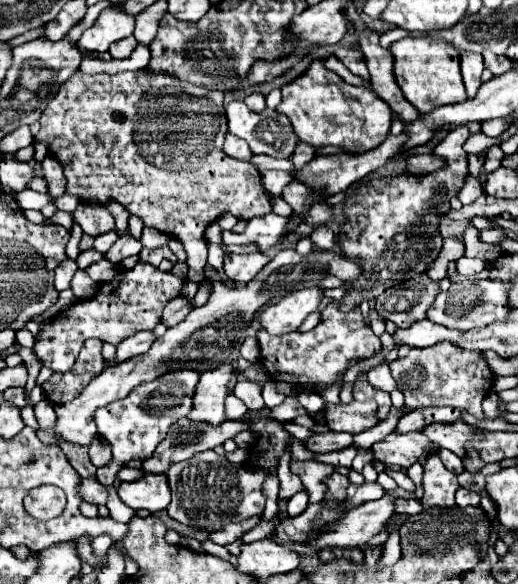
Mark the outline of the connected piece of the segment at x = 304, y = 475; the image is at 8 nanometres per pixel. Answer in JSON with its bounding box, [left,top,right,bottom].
[292,461,334,503]

